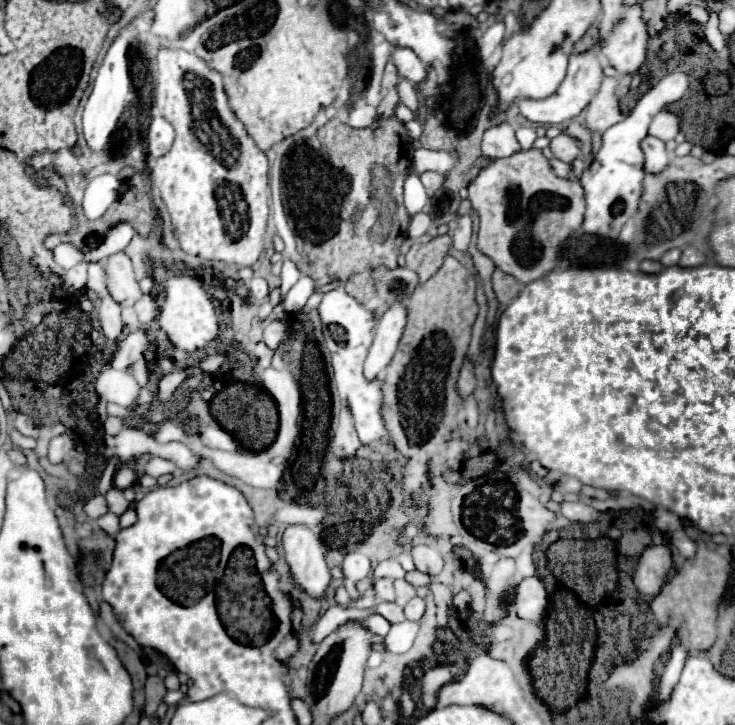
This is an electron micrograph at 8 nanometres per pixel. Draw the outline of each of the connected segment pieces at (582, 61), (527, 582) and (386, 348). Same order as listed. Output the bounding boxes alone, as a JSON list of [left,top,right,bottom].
[[517,42,603,126],[513,578,549,622],[365,302,407,380]]

